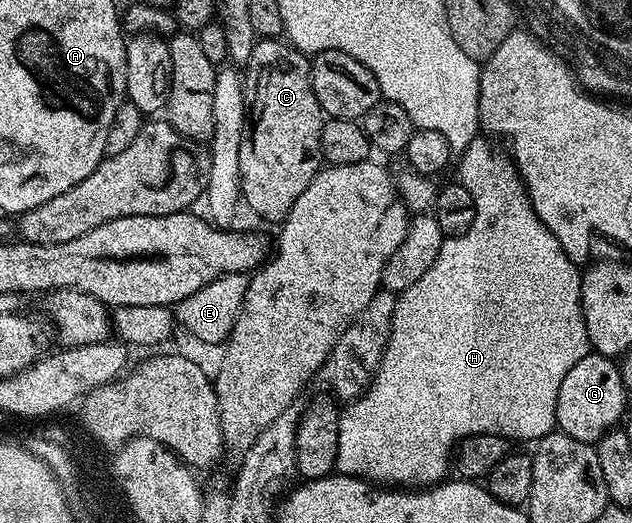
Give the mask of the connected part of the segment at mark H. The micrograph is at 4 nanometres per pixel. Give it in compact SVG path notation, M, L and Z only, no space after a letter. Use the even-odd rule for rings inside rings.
M475 139L471 145L466 148L457 158L458 161L458 177L457 180L464 186L468 187L468 191L472 191L472 199L474 200L474 218L472 219L472 227L468 227L468 231L464 231L459 237L446 237L440 247L440 255L436 255L436 263L432 263L432 267L428 267L428 272L420 275L420 279L416 279L416 283L412 283L412 287L408 287L403 293L397 294L398 302L396 303L396 311L392 319L392 327L390 328L390 338L386 344L386 355L382 359L381 365L378 366L367 390L360 397L355 397L341 410L338 422L340 423L340 447L336 447L336 469L337 472L346 473L350 477L362 477L366 481L381 483L386 487L429 487L438 484L439 481L447 480L449 469L452 469L452 454L455 452L458 442L463 441L465 437L475 437L478 433L496 433L499 435L511 435L510 433L535 433L535 438L541 439L547 437L552 432L555 432L558 420L556 419L556 395L560 395L560 383L564 383L564 375L568 375L568 371L572 371L572 367L576 367L576 363L580 363L580 359L584 359L586 353L591 352L590 340L588 339L588 331L584 323L584 315L582 314L582 273L579 266L572 260L568 259L568 255L560 247L560 243L556 243L556 235L552 235L552 231L548 231L548 227L544 227L544 223L540 223L540 219L536 215L536 211L532 207L530 197L526 194L526 187L522 184L522 179L518 175L518 168L514 166L513 160L505 152L497 153L492 146L489 145L489 140Z

